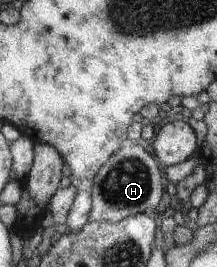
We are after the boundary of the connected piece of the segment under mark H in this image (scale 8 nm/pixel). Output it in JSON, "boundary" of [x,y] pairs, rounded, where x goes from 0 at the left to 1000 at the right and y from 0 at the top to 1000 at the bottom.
{"boundary":[[[650,532],[562,543],[438,648],[424,670],[419,712],[419,783],[410,787],[410,824],[502,828],[530,835],[585,809],[631,798],[700,790],[756,745],[760,715],[742,704],[742,648],[705,581],[687,577]]]}

